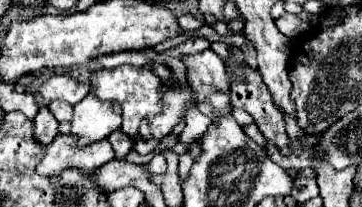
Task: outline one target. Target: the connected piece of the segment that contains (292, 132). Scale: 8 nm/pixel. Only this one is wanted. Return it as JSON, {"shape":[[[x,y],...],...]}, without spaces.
{"shape":[[[282,112],[282,116],[284,116],[286,133],[290,138],[298,138],[298,136],[305,134],[304,130],[298,126],[296,118],[292,118],[292,116],[288,116],[284,112]]]}

